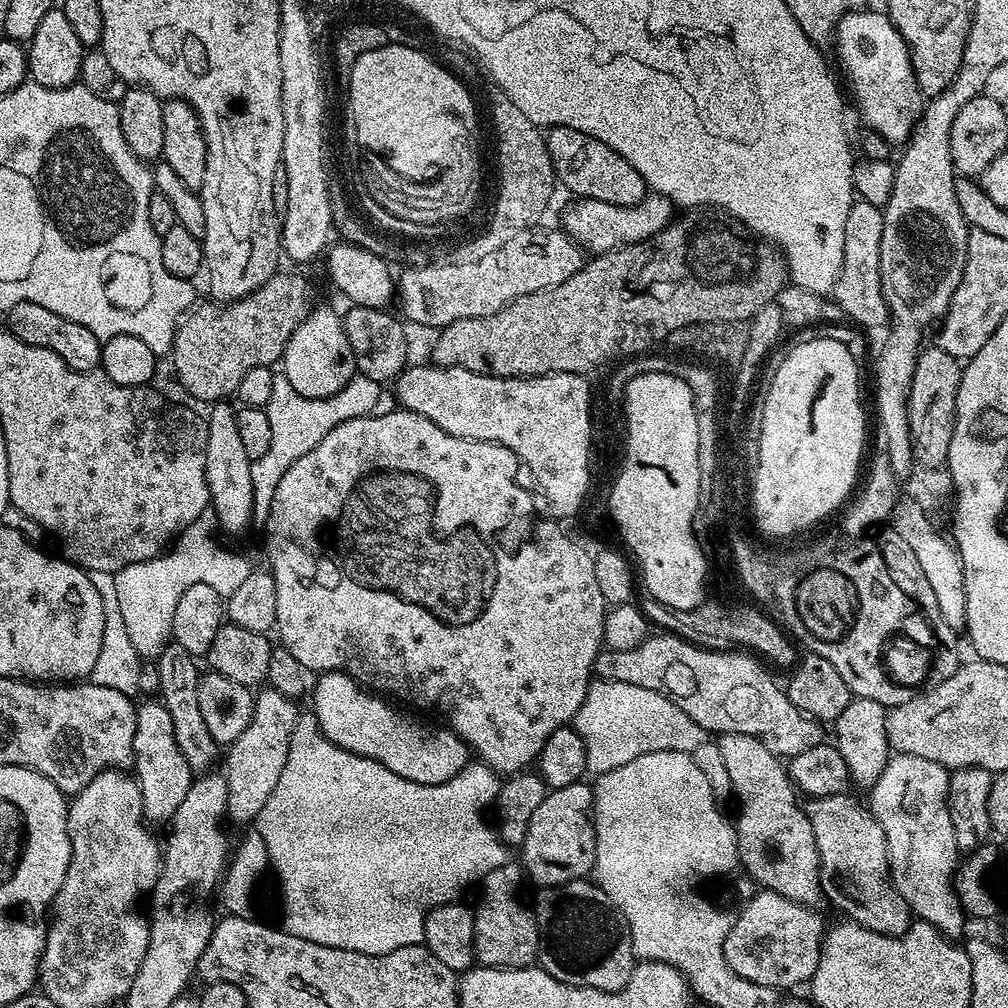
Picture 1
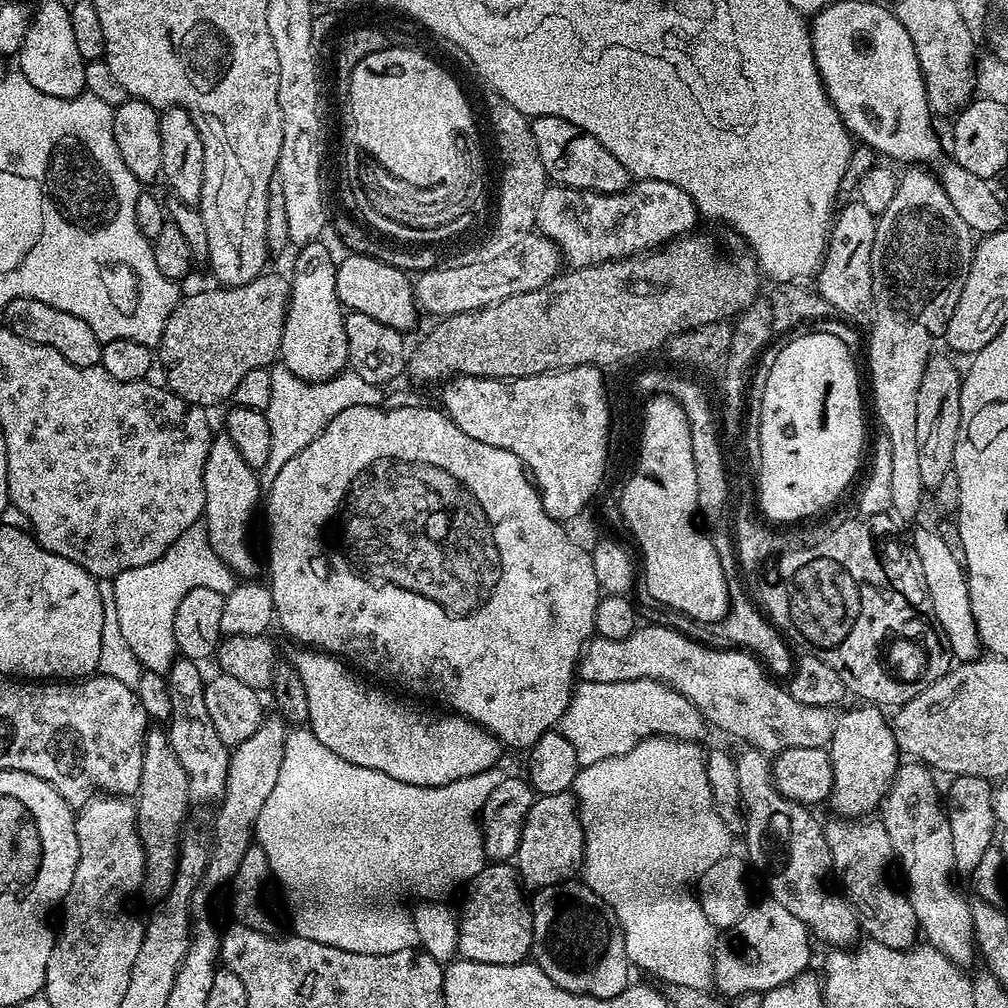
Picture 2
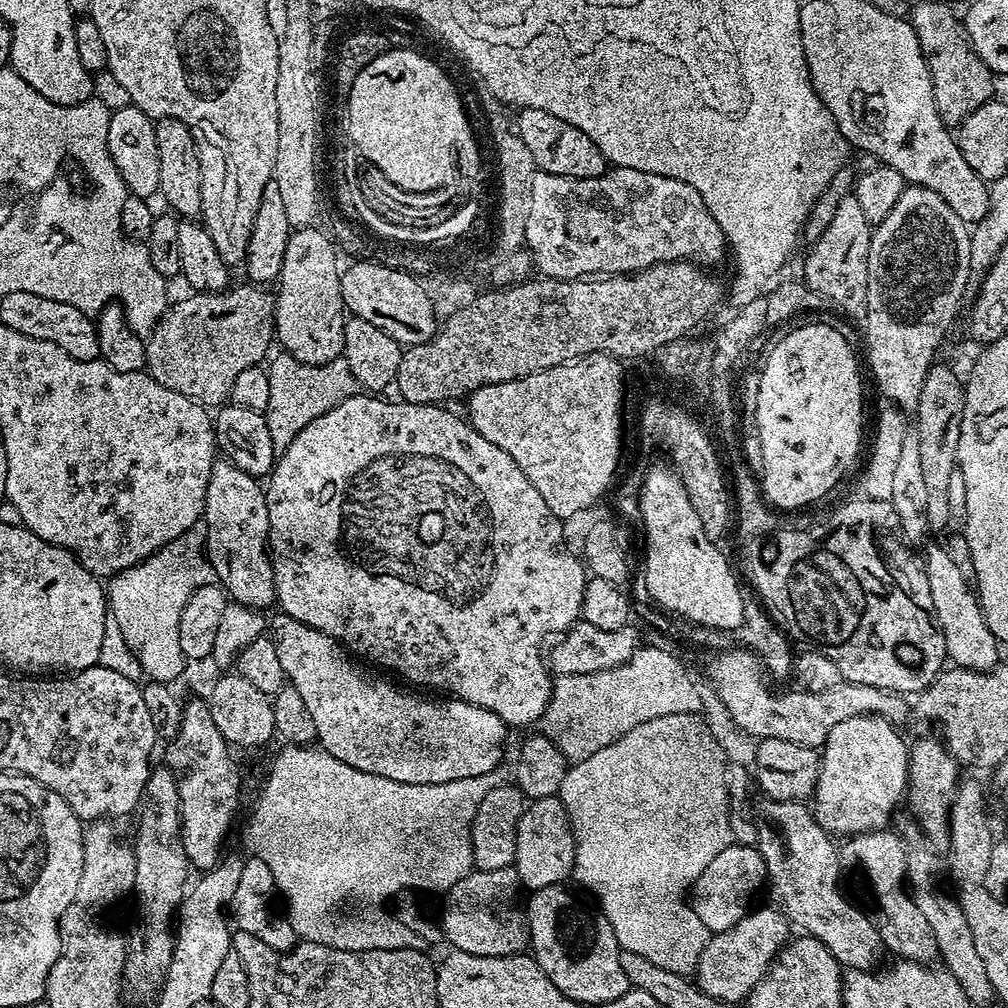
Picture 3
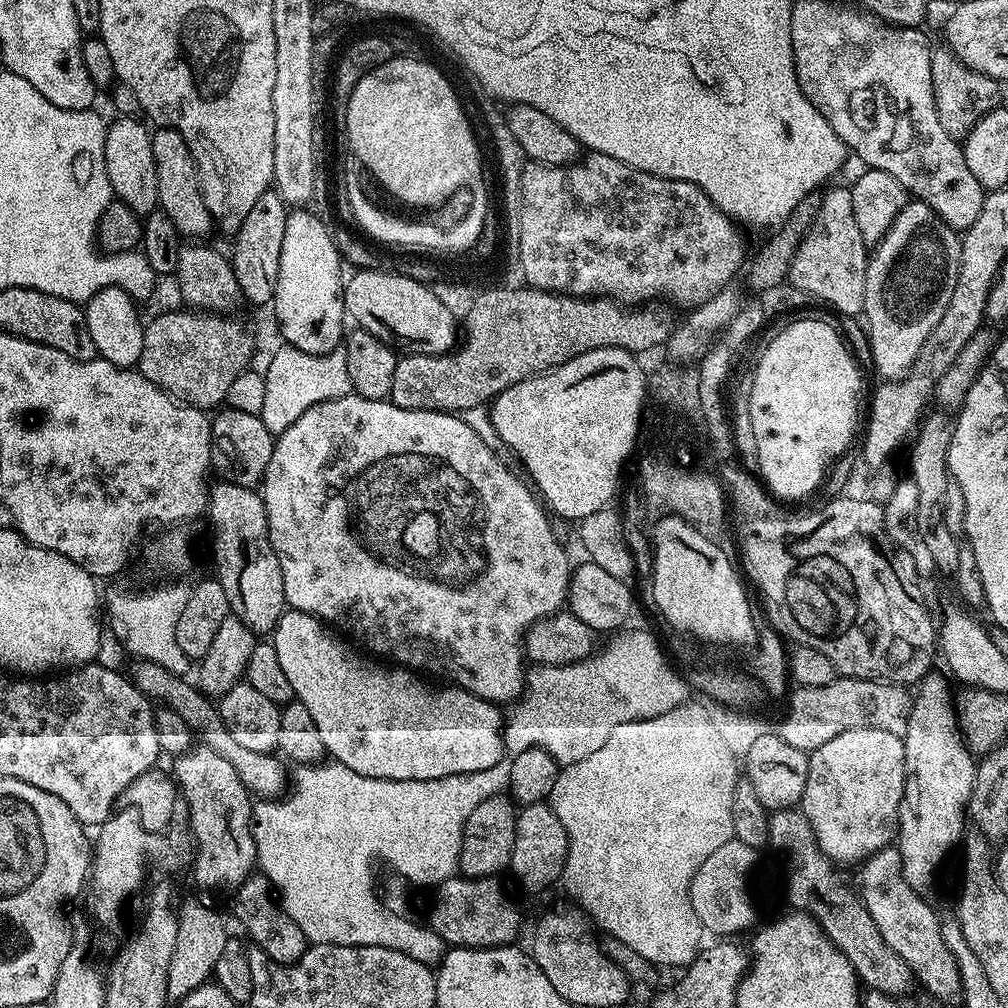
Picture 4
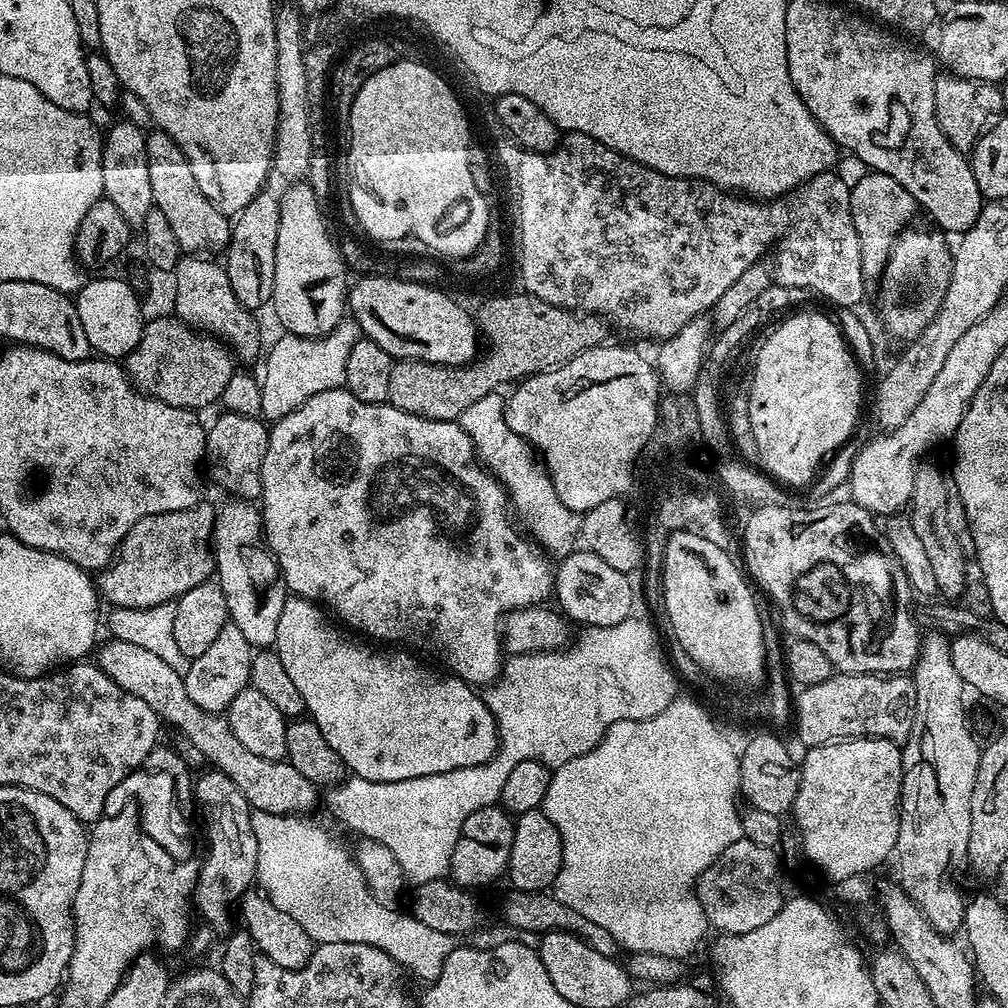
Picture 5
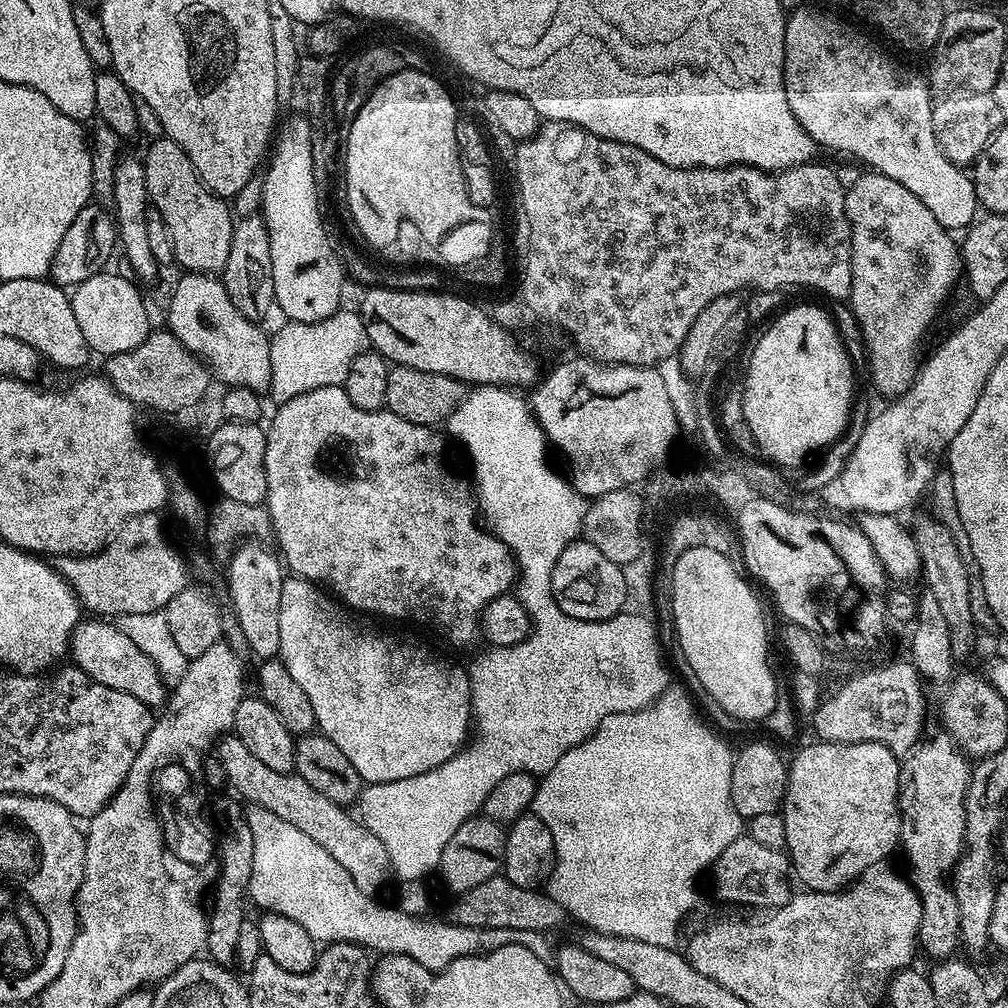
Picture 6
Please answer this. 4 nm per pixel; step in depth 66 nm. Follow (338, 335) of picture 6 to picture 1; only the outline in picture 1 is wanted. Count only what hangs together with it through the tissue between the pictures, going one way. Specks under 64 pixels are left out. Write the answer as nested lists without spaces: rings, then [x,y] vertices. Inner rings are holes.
[[[282,374],[274,378],[274,394],[270,394],[270,402],[266,409],[270,418],[270,450],[262,454],[262,458],[252,461],[253,472],[253,510],[257,517],[267,517],[270,506],[274,502],[274,490],[278,490],[278,482],[282,482],[282,474],[302,458],[302,454],[310,454],[334,426],[346,422],[350,418],[371,416],[381,407],[380,392],[382,385],[374,382],[374,378],[355,375],[345,386],[343,392],[326,398],[306,398],[290,386],[290,382]]]

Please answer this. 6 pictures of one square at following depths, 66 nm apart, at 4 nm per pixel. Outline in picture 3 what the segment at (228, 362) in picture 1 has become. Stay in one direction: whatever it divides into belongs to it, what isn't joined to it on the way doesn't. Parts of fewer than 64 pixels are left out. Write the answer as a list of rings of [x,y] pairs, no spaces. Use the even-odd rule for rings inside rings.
[[[244,282],[241,288],[232,286],[219,292],[196,292],[177,304],[175,301],[146,337],[144,362],[148,375],[166,386],[166,390],[174,390],[199,404],[223,405],[238,374],[263,365],[269,355],[268,347],[274,344],[274,296],[267,291],[267,287]]]

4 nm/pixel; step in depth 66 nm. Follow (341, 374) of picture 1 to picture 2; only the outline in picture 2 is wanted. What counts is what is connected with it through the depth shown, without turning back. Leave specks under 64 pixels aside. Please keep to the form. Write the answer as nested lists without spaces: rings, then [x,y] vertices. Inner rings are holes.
[[[324,242],[305,244],[299,249],[290,271],[288,313],[284,319],[279,359],[283,367],[303,380],[329,380],[348,368],[345,309],[336,293],[336,266]]]

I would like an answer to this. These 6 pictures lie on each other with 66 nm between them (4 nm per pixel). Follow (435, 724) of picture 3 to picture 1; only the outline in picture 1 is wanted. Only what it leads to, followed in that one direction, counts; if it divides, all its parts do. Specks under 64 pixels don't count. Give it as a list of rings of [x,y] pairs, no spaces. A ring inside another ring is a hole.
[[[326,672],[317,680],[310,692],[311,711],[323,736],[340,748],[382,762],[386,770],[419,784],[446,782],[470,763],[467,742],[451,728],[423,728],[414,717],[391,708],[387,699],[365,690],[345,672]]]

